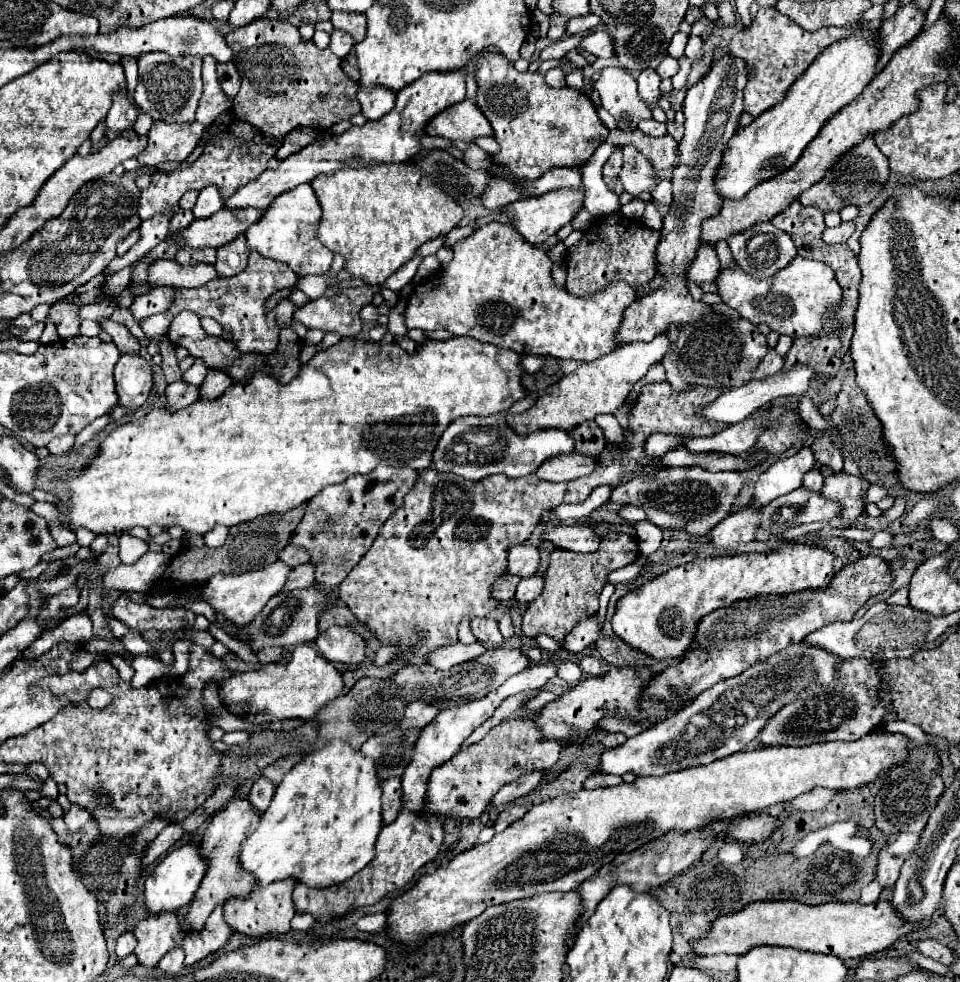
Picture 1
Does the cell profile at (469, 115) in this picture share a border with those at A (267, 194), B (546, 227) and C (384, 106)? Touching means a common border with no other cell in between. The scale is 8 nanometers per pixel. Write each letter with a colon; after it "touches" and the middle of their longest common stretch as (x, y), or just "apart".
A: touches (440, 112)
B: apart
C: apart

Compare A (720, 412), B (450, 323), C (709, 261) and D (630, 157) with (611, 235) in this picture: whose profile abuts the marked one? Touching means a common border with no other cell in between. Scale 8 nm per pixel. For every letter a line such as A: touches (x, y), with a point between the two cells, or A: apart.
A: apart
B: touches (600, 291)
C: apart
D: apart

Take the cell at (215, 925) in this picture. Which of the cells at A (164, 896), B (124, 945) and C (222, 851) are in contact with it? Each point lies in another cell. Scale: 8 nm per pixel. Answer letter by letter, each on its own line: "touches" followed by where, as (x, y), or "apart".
A: apart
B: apart
C: touches (205, 921)

